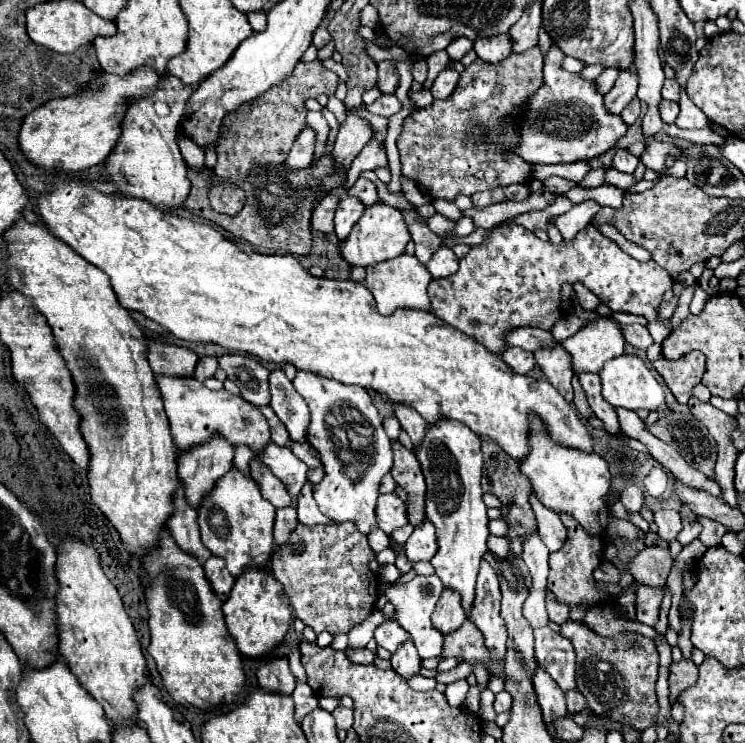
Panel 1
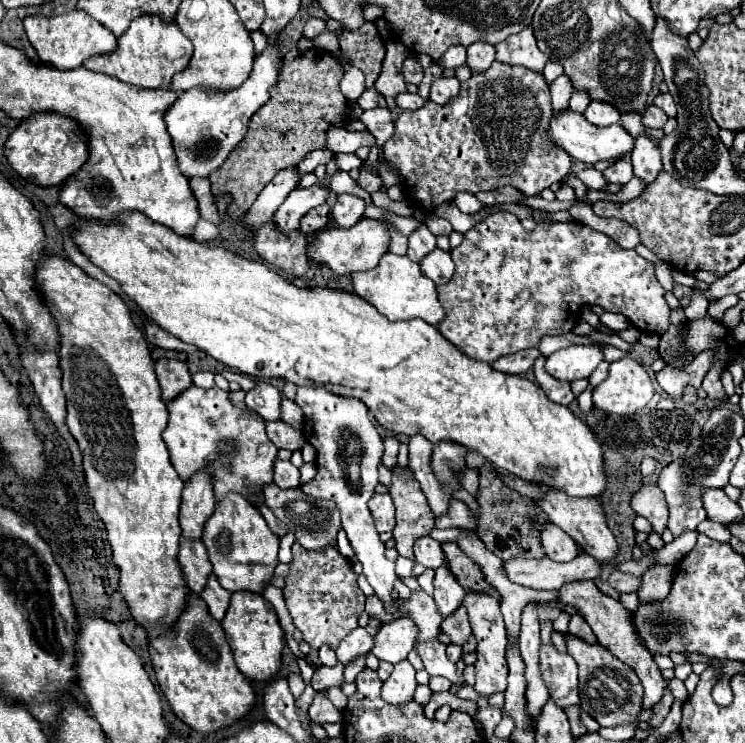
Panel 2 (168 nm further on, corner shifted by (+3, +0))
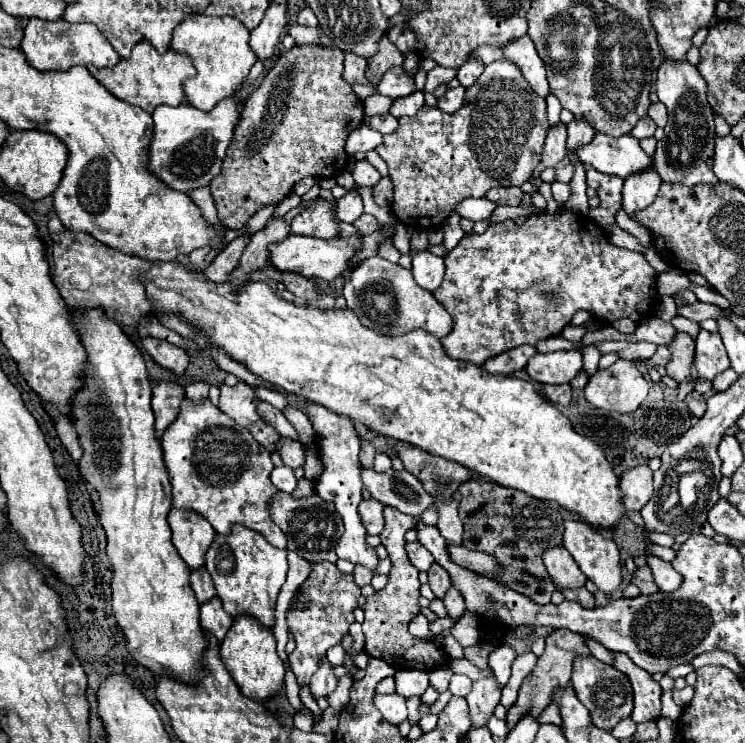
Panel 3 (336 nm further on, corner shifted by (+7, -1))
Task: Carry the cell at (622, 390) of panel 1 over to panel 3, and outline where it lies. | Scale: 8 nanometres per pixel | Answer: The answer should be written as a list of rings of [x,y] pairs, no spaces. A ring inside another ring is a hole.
[[[621,358],[613,366],[597,370],[589,378],[585,386],[585,398],[595,408],[633,412],[647,398],[647,390],[649,384],[645,382],[635,362]]]

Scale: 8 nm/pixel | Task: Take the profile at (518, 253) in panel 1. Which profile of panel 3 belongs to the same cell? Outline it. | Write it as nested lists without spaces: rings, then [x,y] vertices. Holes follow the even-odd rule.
[[[561,208],[557,212],[543,212],[543,214],[529,216],[521,226],[515,224],[513,220],[505,220],[501,224],[489,226],[481,236],[463,236],[463,240],[445,258],[445,268],[447,268],[445,278],[443,278],[441,286],[433,292],[433,296],[453,316],[453,330],[445,338],[441,338],[441,344],[443,344],[445,352],[449,356],[453,356],[457,360],[459,358],[461,360],[469,360],[469,362],[473,362],[477,366],[481,366],[485,360],[489,360],[489,358],[505,352],[505,350],[517,348],[521,344],[531,344],[533,346],[539,340],[545,340],[545,338],[549,338],[553,334],[559,334],[569,324],[569,320],[573,318],[573,314],[579,312],[579,310],[587,310],[597,320],[607,322],[607,324],[613,324],[619,318],[633,318],[633,320],[639,320],[641,322],[641,320],[645,320],[645,318],[649,318],[653,314],[653,306],[655,306],[655,300],[657,300],[657,288],[655,288],[655,276],[657,274],[649,266],[649,262],[645,260],[645,256],[643,254],[637,254],[637,252],[631,252],[631,250],[623,250],[623,248],[613,246],[607,240],[605,230],[601,226],[597,226],[589,216],[585,216],[585,214],[573,214],[567,208]]]

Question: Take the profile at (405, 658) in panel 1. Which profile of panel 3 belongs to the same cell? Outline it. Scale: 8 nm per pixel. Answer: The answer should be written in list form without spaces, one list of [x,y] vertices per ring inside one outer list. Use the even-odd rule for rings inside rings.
[[[375,694],[375,706],[377,710],[383,714],[383,718],[387,718],[393,726],[399,726],[403,720],[407,720],[407,706],[405,706],[405,698],[399,694]]]

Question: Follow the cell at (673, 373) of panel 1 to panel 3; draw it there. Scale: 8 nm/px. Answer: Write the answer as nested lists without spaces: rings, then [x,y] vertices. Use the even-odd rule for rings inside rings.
[[[701,330],[697,338],[697,350],[699,354],[695,354],[695,366],[699,378],[713,380],[719,372],[729,368],[729,358],[725,354],[725,346],[717,332]]]

